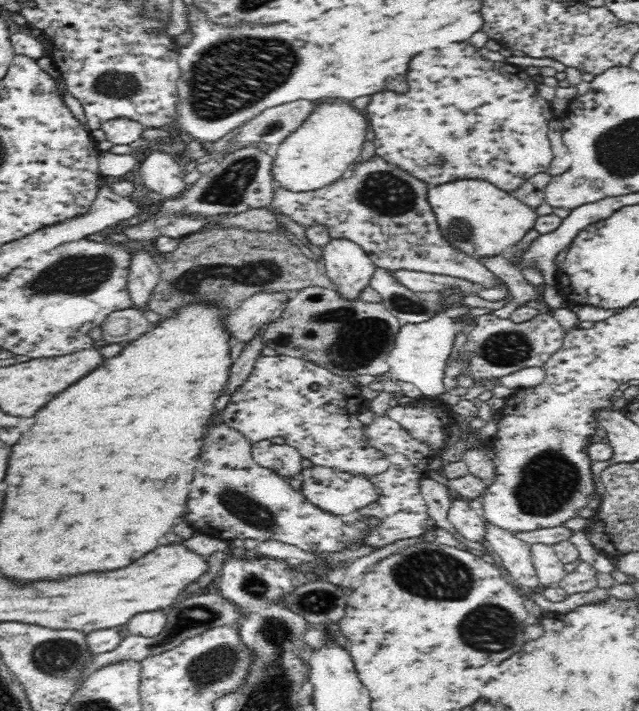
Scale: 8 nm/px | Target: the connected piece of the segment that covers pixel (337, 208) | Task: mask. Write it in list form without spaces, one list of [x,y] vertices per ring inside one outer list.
[[[374,155],[365,161],[358,160],[352,164],[350,170],[341,179],[318,190],[294,192],[286,190],[280,185],[274,185],[274,187],[271,208],[274,208],[278,213],[290,216],[294,222],[298,222],[306,228],[314,225],[323,226],[331,239],[344,238],[355,242],[378,268],[390,272],[412,270],[460,278],[479,285],[481,289],[488,288],[492,292],[496,291],[496,286],[500,286],[501,280],[488,270],[480,260],[452,246],[451,242],[448,242],[447,238],[444,237],[427,199],[429,184],[413,177],[408,171],[384,161],[380,155]]]

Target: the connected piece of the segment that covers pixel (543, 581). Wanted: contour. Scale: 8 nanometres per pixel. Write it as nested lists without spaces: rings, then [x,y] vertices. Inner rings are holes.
[[[532,544],[531,557],[540,581],[539,589],[556,586],[566,576],[564,564],[555,554],[553,545]]]

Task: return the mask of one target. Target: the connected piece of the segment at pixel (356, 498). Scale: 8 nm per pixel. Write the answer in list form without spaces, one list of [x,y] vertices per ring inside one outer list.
[[[313,465],[311,468],[303,468],[300,479],[303,481],[300,492],[306,500],[324,510],[324,513],[328,512],[338,517],[352,514],[380,498],[381,490],[375,484],[369,482],[367,478],[363,478],[362,475],[353,475],[333,469],[332,467]]]

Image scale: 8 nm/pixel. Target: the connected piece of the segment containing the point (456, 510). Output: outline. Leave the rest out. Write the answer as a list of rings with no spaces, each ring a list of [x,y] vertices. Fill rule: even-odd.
[[[462,497],[452,502],[448,512],[448,521],[468,541],[478,543],[485,538],[486,521],[482,518],[481,512],[472,510],[468,500]]]

